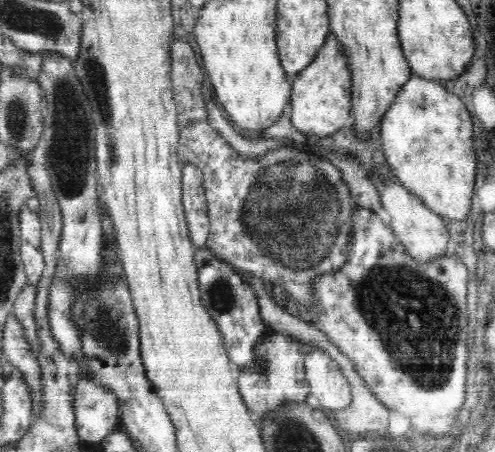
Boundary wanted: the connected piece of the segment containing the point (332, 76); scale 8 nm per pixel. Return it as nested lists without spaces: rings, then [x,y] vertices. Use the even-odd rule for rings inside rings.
[[[330,33],[316,58],[291,84],[290,112],[291,123],[303,133],[312,133],[323,137],[337,130],[344,129],[350,116],[351,72],[343,45]]]

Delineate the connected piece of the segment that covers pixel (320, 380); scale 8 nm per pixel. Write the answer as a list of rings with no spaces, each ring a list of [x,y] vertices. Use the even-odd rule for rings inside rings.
[[[310,351],[304,367],[310,394],[318,398],[323,410],[340,410],[349,404],[352,395],[349,383],[326,351]]]

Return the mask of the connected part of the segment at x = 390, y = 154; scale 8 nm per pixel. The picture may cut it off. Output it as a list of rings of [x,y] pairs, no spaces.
[[[410,77],[384,113],[378,136],[387,166],[402,187],[444,218],[464,220],[468,216],[477,157],[472,140],[472,117],[459,96],[448,92],[438,80]]]

